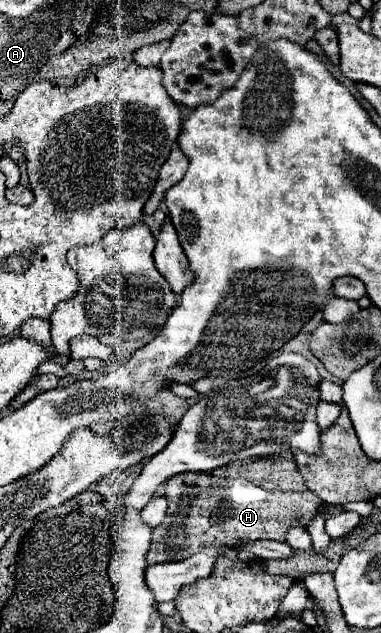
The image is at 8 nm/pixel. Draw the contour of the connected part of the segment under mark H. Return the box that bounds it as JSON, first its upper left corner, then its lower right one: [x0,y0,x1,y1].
[148,456,322,564]

